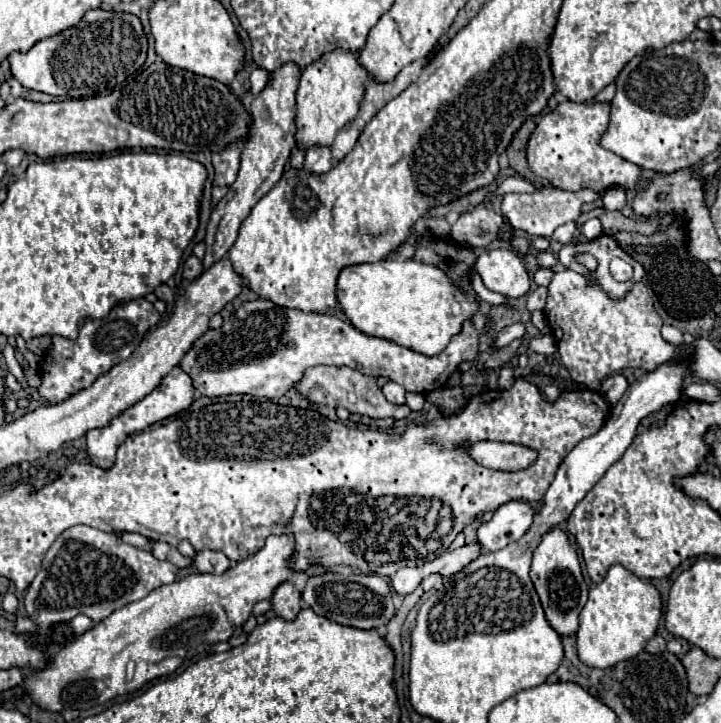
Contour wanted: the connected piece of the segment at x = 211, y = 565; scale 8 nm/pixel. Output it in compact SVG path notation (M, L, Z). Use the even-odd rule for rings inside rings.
M211 549L197 551L193 561L201 573L223 573L231 567L231 561L221 551L211 551Z

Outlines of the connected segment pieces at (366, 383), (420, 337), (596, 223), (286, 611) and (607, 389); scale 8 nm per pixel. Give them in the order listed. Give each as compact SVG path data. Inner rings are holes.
M311 367L307 369L303 381L297 385L297 389L313 403L323 403L327 407L345 407L349 413L359 413L367 417L391 417L391 419L403 419L411 413L407 405L395 405L389 403L379 385L377 377L367 377L355 369L349 367Z
M381 259L377 263L361 263L343 267L337 279L337 301L351 321L355 329L373 337L387 337L389 341L399 341L399 345L407 345L423 355L441 353L451 337L459 333L465 319L471 319L477 311L477 301L465 295L457 285L453 285L445 271L433 265L425 265L421 261L397 261L397 259Z
M598 217L588 220L581 229L581 234L588 240L592 240L601 235L602 225Z
M285 581L275 589L271 597L271 605L279 617L295 619L297 613L301 611L301 593L289 581Z
M613 375L613 377L607 377L603 381L601 393L607 399L607 403L613 407L621 399L621 395L625 393L627 387L629 387L629 383L627 383L627 377L625 375Z

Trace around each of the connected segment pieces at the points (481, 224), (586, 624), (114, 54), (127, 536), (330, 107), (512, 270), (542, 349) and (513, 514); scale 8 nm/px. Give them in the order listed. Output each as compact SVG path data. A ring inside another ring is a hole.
M475 207L471 211L461 213L461 217L455 221L455 225L451 227L451 237L461 243L461 245L469 245L473 249L481 249L481 247L489 247L495 237L497 231L503 225L503 217L497 215L493 209L489 207Z
M613 565L607 577L591 587L589 601L579 615L579 629L577 629L579 659L587 667L607 669L619 661L635 657L657 633L661 615L663 615L663 601L657 587L651 581L639 579L623 565Z
M91 9L91 25L79 23L53 37L37 41L27 53L11 53L11 73L27 89L49 95L69 95L73 99L105 95L115 85L143 67L147 57L147 35L137 15ZM119 25L123 31L119 33Z
M121 531L119 537L121 537L125 543L129 543L129 545L135 545L135 547L139 547L139 549L147 549L147 537L143 537L143 535L139 535L139 533Z
M341 47L323 53L317 61L307 65L297 91L297 145L305 149L315 145L315 141L319 141L319 145L331 145L339 129L357 117L367 79L369 75L359 65L357 53Z
M507 247L481 251L475 261L475 271L487 289L505 297L521 297L529 291L529 273L519 255Z
M541 335L541 337L535 337L531 339L531 351L535 353L543 353L543 355L553 355L557 351L557 345L555 345L555 339L551 335Z
M509 501L501 505L495 515L477 531L477 539L483 551L499 551L509 543L521 539L529 531L533 515L535 509L525 501Z

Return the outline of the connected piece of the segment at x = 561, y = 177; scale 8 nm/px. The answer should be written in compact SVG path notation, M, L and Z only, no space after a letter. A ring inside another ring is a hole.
M563 101L553 111L545 113L527 143L527 161L531 171L565 191L593 189L595 193L603 193L613 185L637 189L643 169L599 145L599 139L609 125L609 111L609 103Z

